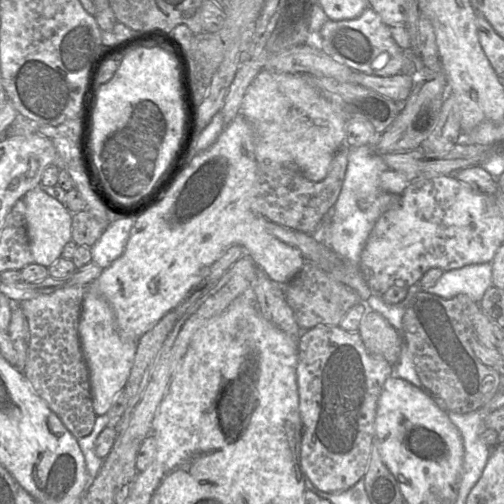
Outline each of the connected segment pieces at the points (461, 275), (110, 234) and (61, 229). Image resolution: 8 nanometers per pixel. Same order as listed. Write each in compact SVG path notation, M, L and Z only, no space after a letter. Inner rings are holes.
M482 263L445 271L435 285L424 288L424 290L445 299L463 294L479 303L491 286L491 263Z
M137 217L112 218L101 237L90 247L92 261L105 269L116 260L124 251Z
M40 186L24 196L26 229L34 262L49 267L62 257L62 250L71 239L72 213L65 204L48 195Z

